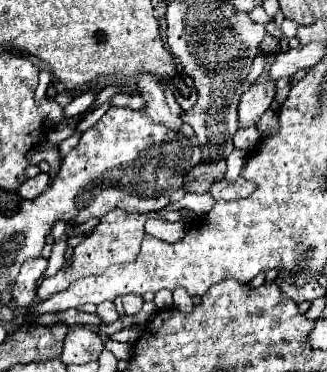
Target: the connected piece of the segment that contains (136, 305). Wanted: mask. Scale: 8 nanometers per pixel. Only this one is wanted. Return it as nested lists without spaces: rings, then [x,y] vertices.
[[[125,295],[123,297],[123,309],[125,309],[125,313],[127,315],[137,315],[139,311],[141,311],[141,307],[143,307],[143,297],[141,295]]]

